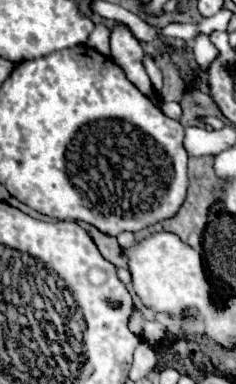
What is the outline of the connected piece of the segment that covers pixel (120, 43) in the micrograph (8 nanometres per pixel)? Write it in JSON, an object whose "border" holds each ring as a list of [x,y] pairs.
{"border":[[[116,26],[116,28],[112,28],[110,46],[112,46],[112,60],[126,72],[128,80],[142,94],[152,96],[154,88],[152,88],[150,78],[140,62],[144,56],[144,50],[142,50],[140,42],[134,38],[134,34],[126,26]]]}

